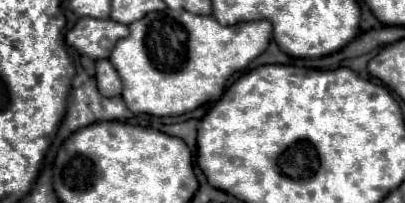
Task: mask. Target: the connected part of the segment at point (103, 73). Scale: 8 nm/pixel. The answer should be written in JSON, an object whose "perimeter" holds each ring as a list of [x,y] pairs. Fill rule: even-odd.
{"perimeter":[[[97,60],[97,88],[101,96],[119,96],[121,78],[109,60]]]}

